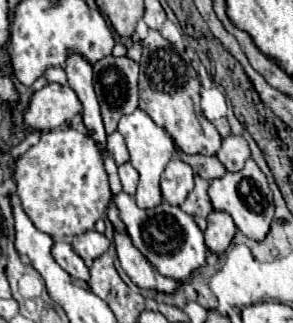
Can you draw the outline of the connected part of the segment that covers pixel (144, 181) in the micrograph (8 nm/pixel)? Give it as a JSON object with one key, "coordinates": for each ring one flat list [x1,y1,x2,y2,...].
{"coordinates":[[134,110,128,116,122,116,118,122,118,132,124,136,128,152,130,152,130,162,132,166,138,170,140,174,140,182,138,182,138,190,136,190,136,204,140,208,156,208,158,204,162,204,162,190,160,190,160,176,166,168,166,164,170,162,172,150,174,150,174,142,168,136,166,130,162,130,160,126,156,126,152,122,152,118,142,112,142,110]]}

